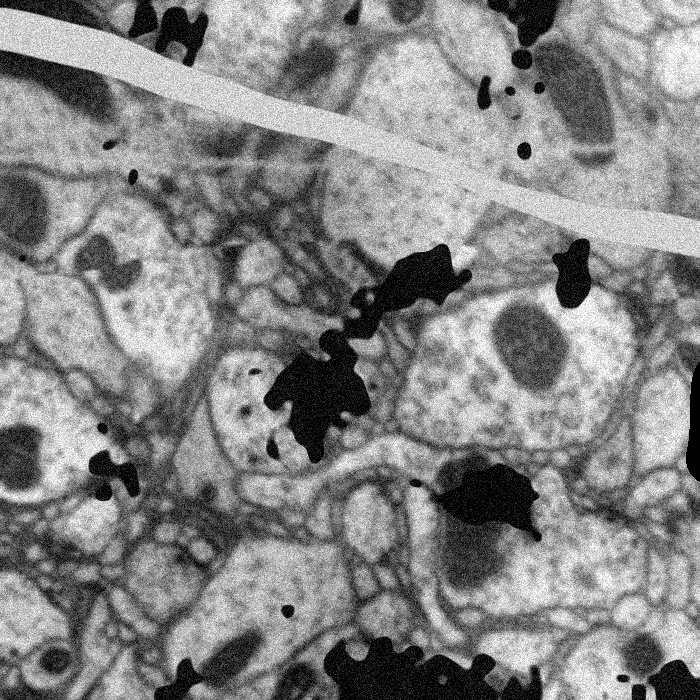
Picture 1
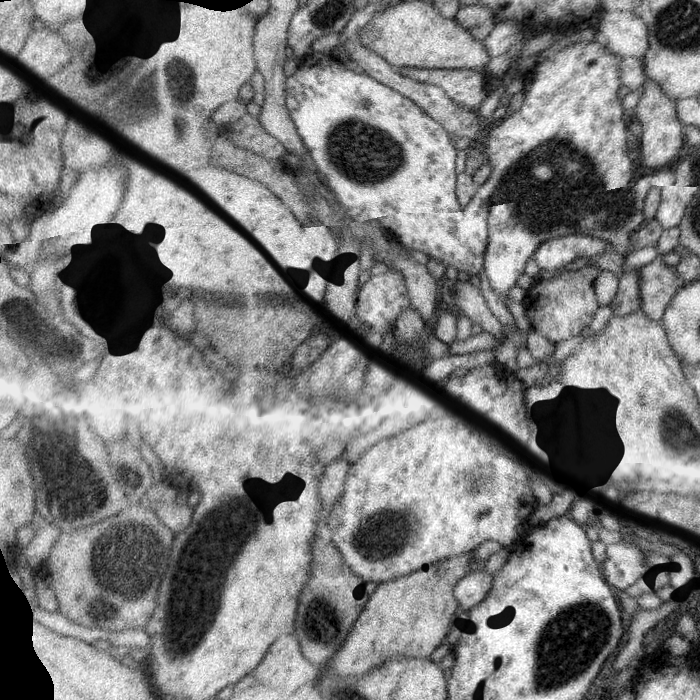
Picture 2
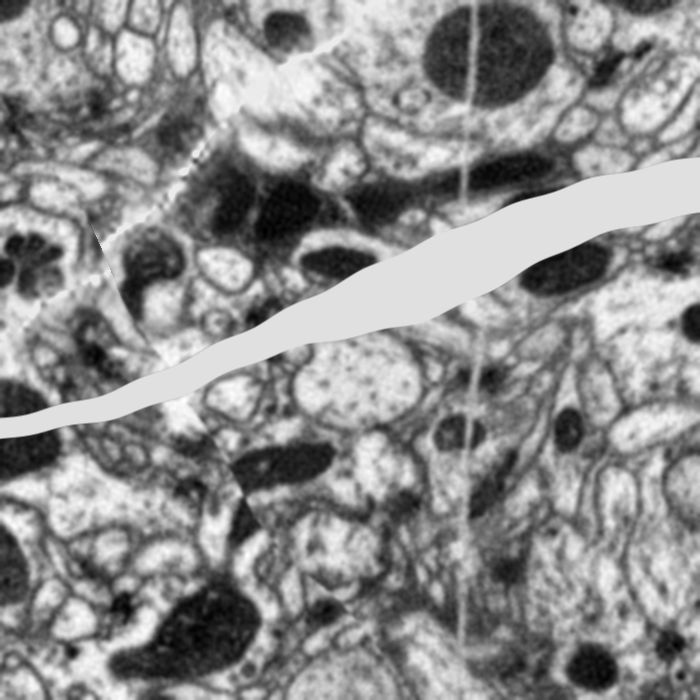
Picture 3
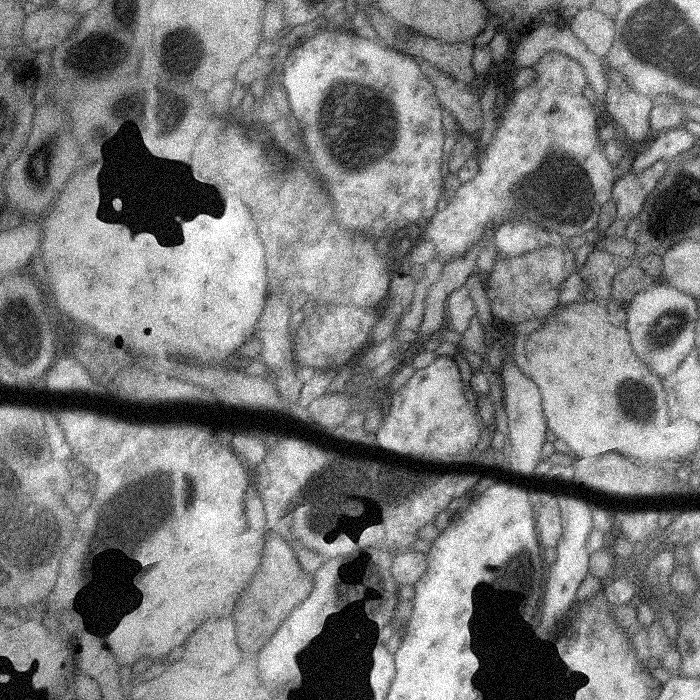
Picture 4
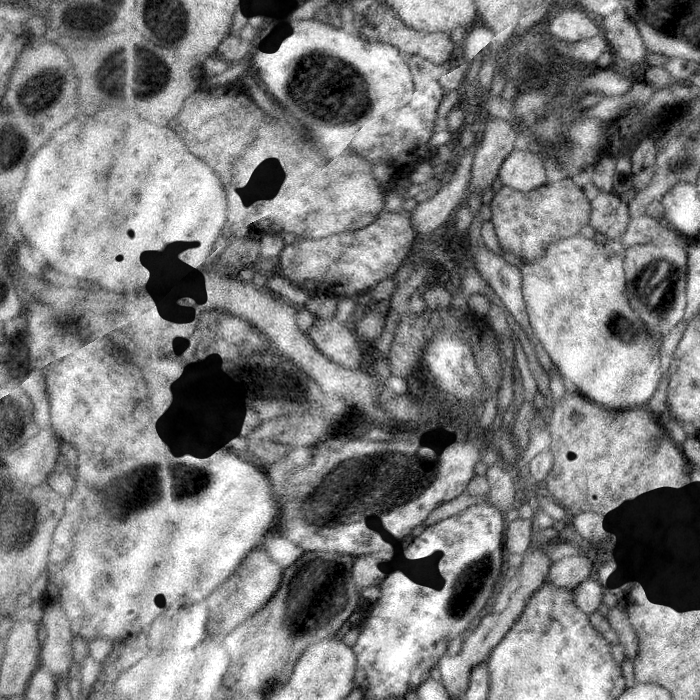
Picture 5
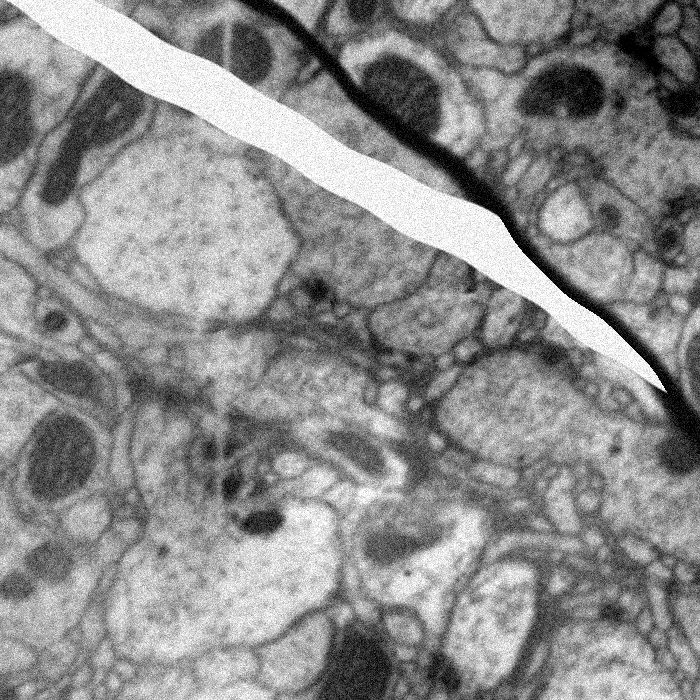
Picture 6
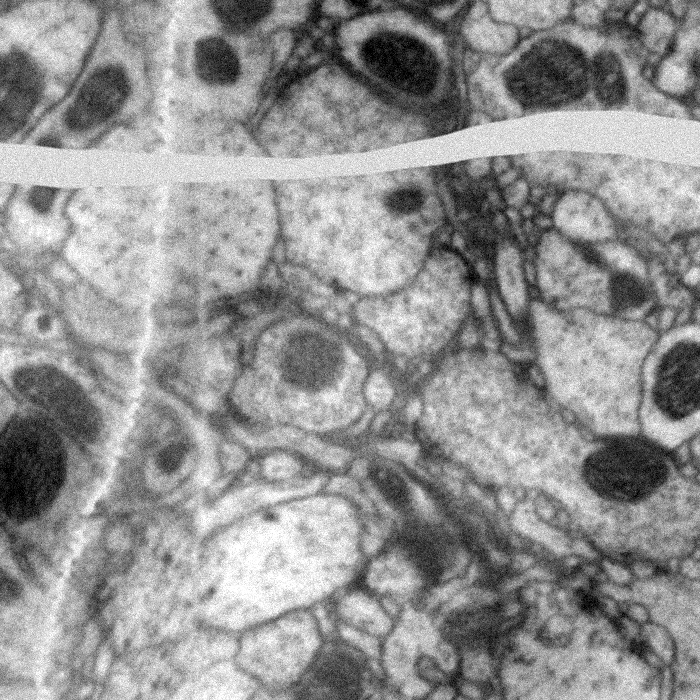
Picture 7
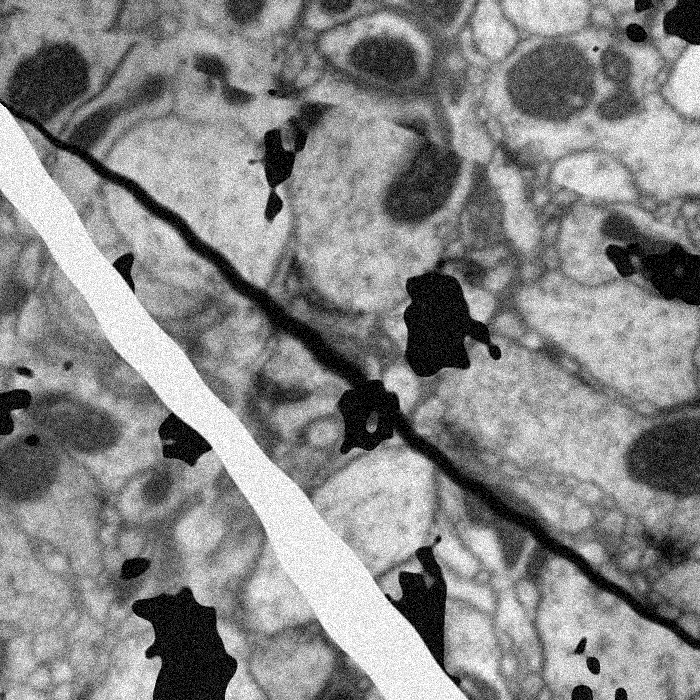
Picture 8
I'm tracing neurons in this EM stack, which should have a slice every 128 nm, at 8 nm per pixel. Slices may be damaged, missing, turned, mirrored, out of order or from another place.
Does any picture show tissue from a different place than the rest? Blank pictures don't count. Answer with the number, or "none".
3

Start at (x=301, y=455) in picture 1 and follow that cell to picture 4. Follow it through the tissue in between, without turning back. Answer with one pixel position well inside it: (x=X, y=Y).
(x=432, y=414)

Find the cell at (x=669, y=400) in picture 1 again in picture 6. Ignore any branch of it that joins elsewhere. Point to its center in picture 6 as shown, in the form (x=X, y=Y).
(x=517, y=11)

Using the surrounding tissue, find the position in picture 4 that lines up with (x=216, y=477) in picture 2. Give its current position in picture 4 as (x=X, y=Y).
(x=119, y=458)

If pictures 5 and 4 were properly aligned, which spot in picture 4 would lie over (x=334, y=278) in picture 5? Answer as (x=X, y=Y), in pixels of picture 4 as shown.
(x=346, y=355)

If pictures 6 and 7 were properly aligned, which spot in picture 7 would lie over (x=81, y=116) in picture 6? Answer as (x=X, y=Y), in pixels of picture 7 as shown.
(x=73, y=104)

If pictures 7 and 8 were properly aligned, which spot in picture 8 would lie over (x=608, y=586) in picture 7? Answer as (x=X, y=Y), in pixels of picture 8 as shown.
(x=643, y=578)

